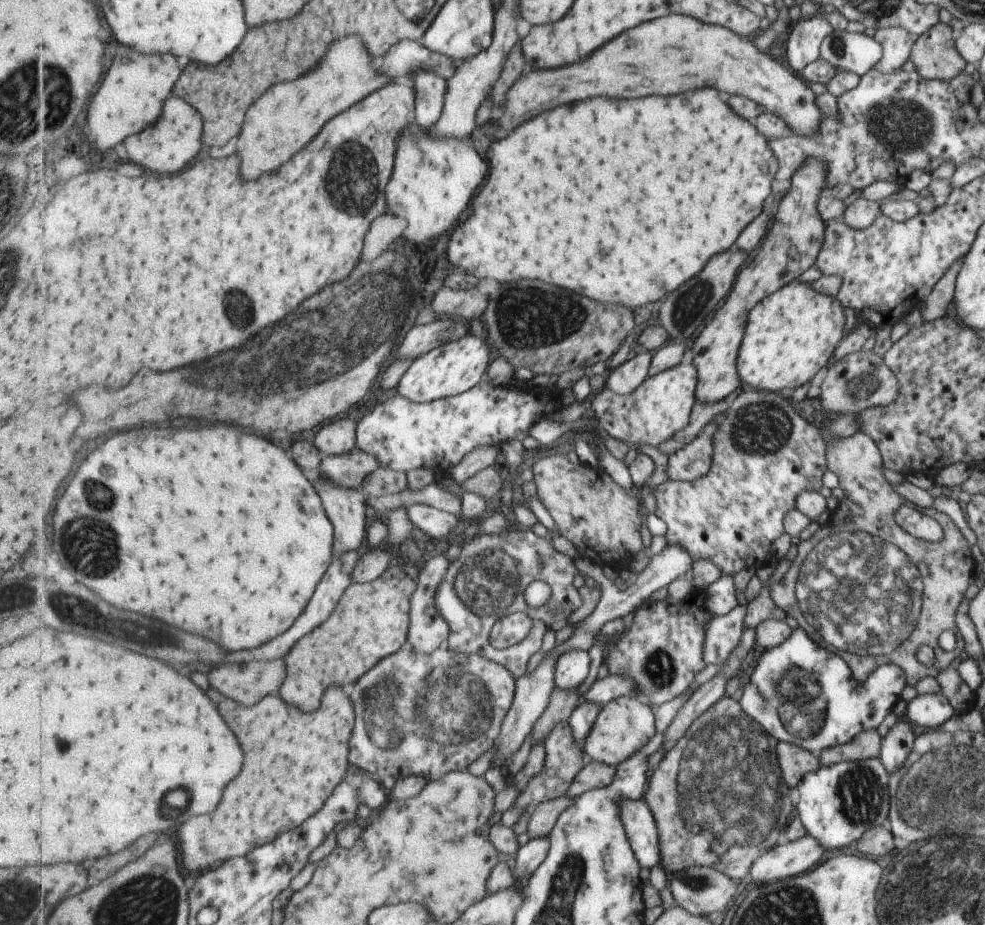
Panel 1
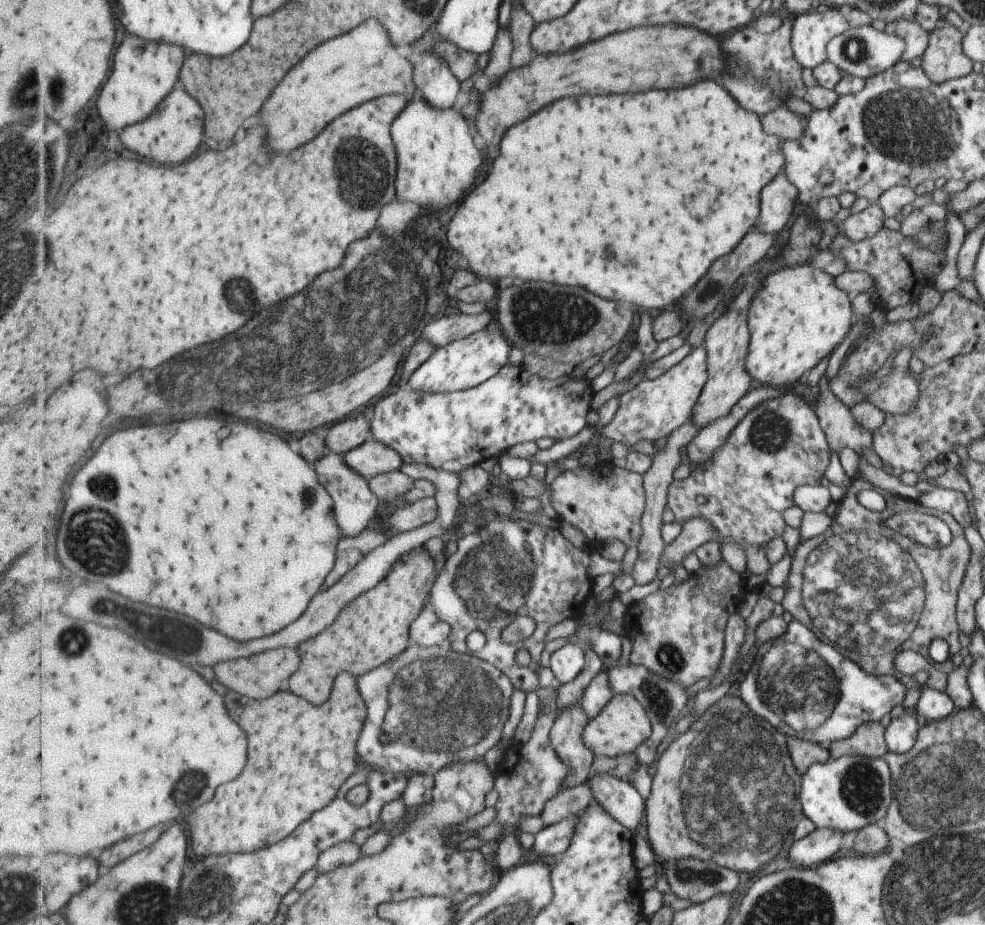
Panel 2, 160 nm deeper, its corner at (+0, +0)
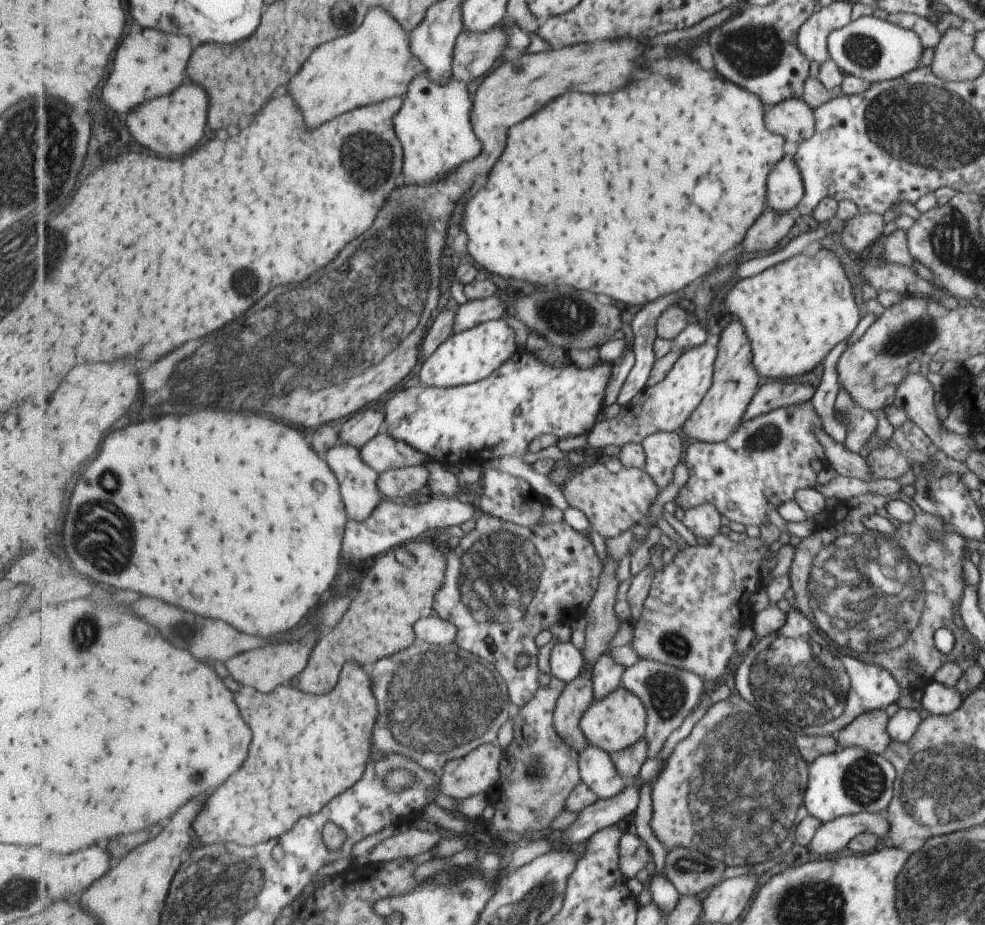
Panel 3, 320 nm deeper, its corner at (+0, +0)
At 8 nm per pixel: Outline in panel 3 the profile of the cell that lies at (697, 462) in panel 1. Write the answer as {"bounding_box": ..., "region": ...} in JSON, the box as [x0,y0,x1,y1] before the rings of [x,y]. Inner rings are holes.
{"bounding_box":[743,379,815,420],"region":[[[776,379],[764,383],[749,401],[743,420],[755,418],[779,407],[803,405],[810,401],[813,392],[815,387],[797,380]]]}

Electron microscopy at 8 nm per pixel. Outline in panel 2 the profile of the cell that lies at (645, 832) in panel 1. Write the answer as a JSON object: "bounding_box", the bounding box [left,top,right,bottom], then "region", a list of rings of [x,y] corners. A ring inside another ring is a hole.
{"bounding_box":[589,774,646,838],"region":[[[599,774],[589,781],[594,799],[636,838],[641,836],[635,829],[646,817],[646,801],[629,780],[613,777],[613,774]]]}

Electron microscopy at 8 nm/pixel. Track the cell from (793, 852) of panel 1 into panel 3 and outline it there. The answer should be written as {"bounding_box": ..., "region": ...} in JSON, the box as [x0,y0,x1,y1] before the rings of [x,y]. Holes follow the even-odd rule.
{"bounding_box":[807,811,889,854],"region":[[[887,811],[880,813],[857,813],[835,817],[832,821],[822,823],[815,831],[807,848],[817,854],[833,854],[847,846],[854,836],[861,833],[871,833],[883,838],[888,834],[889,823]]]}

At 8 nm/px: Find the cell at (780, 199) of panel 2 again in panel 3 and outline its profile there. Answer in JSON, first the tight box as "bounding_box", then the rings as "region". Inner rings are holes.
{"bounding_box":[767,155,803,213],"region":[[[791,155],[782,156],[767,176],[767,206],[776,213],[794,212],[794,206],[803,195],[802,178],[793,157]]]}

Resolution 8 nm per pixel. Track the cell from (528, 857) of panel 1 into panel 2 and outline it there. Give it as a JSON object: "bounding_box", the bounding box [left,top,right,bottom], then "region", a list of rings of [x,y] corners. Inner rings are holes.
{"bounding_box":[533,815,581,858],"region":[[[579,815],[573,816],[573,818],[567,818],[557,825],[550,825],[541,830],[539,834],[534,836],[533,852],[540,856],[547,855],[555,858],[559,854],[565,853],[575,836],[575,826],[579,820],[581,820]]]}

